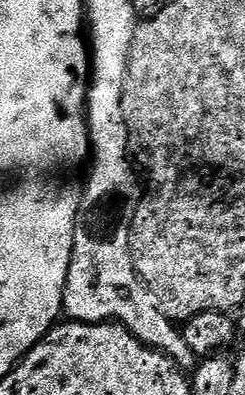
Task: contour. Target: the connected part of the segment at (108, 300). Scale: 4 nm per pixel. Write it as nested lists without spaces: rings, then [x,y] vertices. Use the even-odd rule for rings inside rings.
[[[98,201],[90,210],[88,207],[78,217],[73,229],[71,264],[61,301],[64,317],[74,322],[118,323],[127,327],[152,350],[163,352],[168,358],[175,360],[178,366],[192,367],[195,355],[191,348],[187,348],[182,327],[163,313],[157,297],[145,287],[145,282],[137,275],[129,247],[127,214],[121,211],[119,203],[109,201]],[[97,234],[117,234],[117,238],[113,238],[113,242],[101,242]]]

